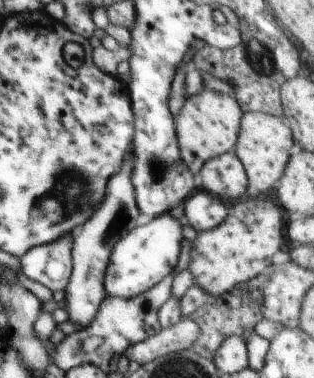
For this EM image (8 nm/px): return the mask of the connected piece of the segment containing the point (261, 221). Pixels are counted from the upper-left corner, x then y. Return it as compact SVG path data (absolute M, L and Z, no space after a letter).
M244 197L244 201L238 201L229 208L228 217L212 231L197 233L196 239L191 242L189 270L194 277L194 284L198 285L209 297L221 298L225 293L230 293L236 285L249 282L255 278L263 278L265 272L273 267L272 257L282 247L282 207L278 207L270 199L258 199Z

